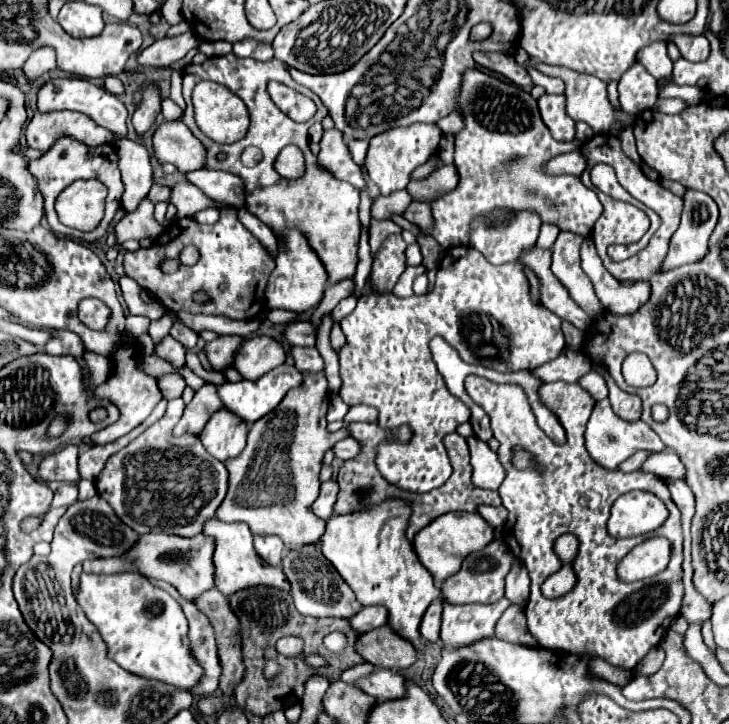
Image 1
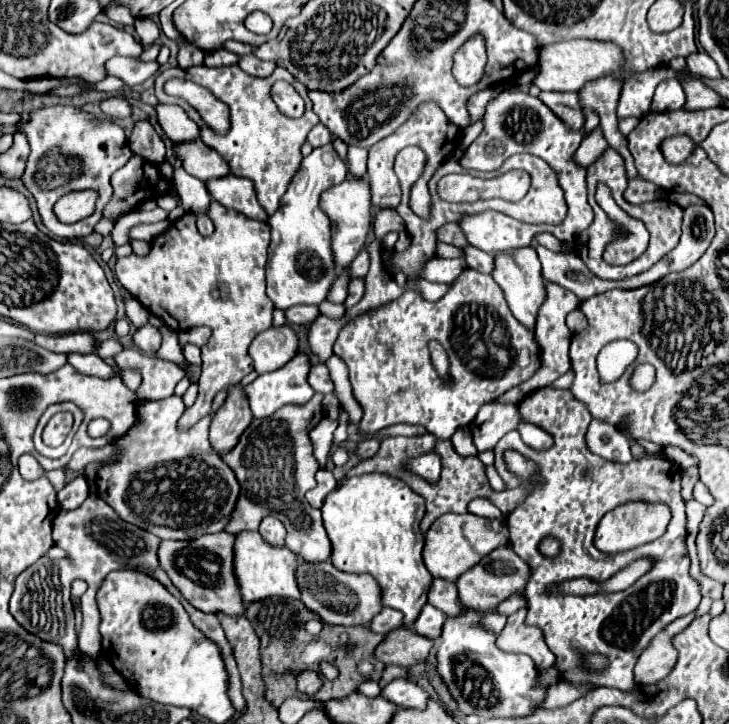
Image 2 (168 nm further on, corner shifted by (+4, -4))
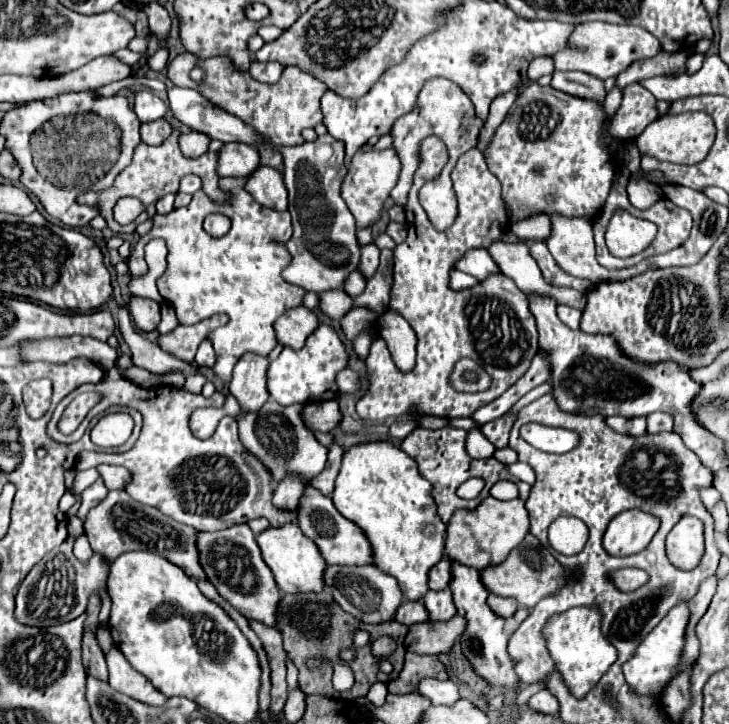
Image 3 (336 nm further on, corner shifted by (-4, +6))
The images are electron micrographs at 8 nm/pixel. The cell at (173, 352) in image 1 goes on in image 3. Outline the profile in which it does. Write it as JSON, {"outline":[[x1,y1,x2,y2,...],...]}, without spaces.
{"outline":[[130,296,128,310,130,310,132,320,136,322,136,326,140,330,144,330,144,332,156,330,158,322,160,322,160,306,158,306,158,302,154,302,150,298]]}

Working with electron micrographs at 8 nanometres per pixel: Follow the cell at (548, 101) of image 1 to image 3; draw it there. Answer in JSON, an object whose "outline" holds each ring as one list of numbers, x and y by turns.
{"outline":[[554,72,550,86,560,92,598,100,598,102,602,102,606,96,604,82,600,78,592,78,592,74,584,74,584,72]]}

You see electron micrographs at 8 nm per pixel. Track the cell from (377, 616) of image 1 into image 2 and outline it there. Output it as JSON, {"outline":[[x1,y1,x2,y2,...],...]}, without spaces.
{"outline":[[382,608,382,612,372,618,372,622,368,624,368,628,372,632,378,632,378,634,388,634,394,628,402,626,402,618,404,618,402,612,392,610,392,608]]}

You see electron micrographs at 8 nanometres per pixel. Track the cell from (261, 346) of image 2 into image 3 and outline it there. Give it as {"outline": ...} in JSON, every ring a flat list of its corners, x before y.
{"outline":[[298,306,292,310,286,310,274,324,278,342,284,346,292,346,294,350,300,350,306,342,306,338,316,330,318,316,314,310,308,310,306,306]]}

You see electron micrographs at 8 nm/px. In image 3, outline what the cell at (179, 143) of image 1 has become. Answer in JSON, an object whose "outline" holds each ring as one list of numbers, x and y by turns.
{"outline":[[240,142,224,144,224,148,218,152,218,174,248,178,260,166,258,156,258,150,254,150,252,146]]}

